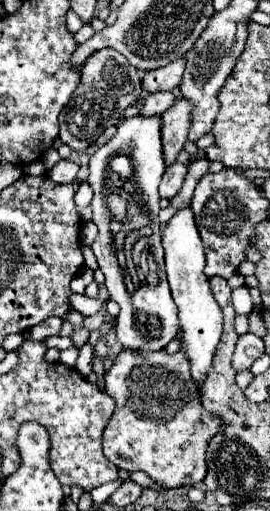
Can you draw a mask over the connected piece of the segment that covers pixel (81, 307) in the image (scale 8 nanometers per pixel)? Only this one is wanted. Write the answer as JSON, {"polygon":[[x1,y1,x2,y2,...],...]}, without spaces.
{"polygon":[[104,287,100,289,98,299,88,299,86,295,80,295,80,293,70,293,70,295,68,295,68,301,70,301,72,309,80,311,84,317,98,313,98,311,102,309,102,305,106,303,106,299,108,299,108,295,106,295,106,289,104,289]]}

